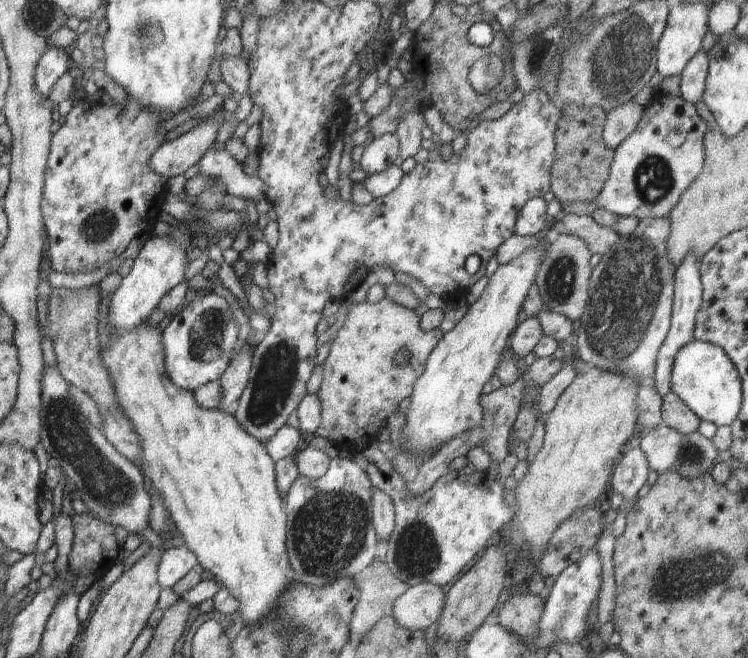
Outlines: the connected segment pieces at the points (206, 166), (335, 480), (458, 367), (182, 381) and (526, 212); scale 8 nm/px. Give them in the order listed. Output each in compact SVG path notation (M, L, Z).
M212 145L197 163L200 166L199 172L203 176L222 180L226 184L229 194L253 200L255 203L267 198L268 186L266 186L266 182L262 182L256 174L247 175L244 173L241 164L225 148L216 150Z
M339 456L329 460L328 470L316 480L298 475L290 490L283 496L288 517L286 548L290 566L296 574L295 580L306 586L324 588L334 580L355 577L373 563L378 540L372 526L372 491L373 486L366 476L366 471L354 461L344 460Z
M554 234L538 240L540 247L528 248L507 264L500 264L488 278L488 286L482 296L470 304L463 318L449 332L444 333L436 348L427 358L422 376L414 383L410 406L404 412L406 426L400 446L414 454L436 452L446 442L471 428L484 424L480 394L502 360L502 352L509 336L518 324L518 314L526 295L535 283L536 275Z
M214 291L189 299L185 308L174 316L162 331L164 368L174 386L195 391L199 386L219 380L230 364L232 351L238 341L238 324L233 317L228 302Z
M538 197L528 200L520 209L520 214L514 224L515 234L520 236L532 236L538 234L544 227L548 227L551 221L546 212L547 202L544 197Z

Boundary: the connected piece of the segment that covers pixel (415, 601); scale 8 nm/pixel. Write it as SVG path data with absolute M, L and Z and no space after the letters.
M431 582L409 586L393 604L396 624L408 630L426 631L440 618L445 593L445 588Z

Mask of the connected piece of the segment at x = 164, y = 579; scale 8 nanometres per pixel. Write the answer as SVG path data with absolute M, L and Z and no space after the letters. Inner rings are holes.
M186 545L166 549L158 565L157 578L161 588L172 588L196 566L196 563L198 563L197 556L190 552Z

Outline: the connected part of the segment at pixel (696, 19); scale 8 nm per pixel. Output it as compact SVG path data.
M692 2L692 4L671 5L668 12L668 20L664 32L660 37L656 49L656 68L662 76L680 76L684 67L693 56L710 40L707 14L709 4Z

